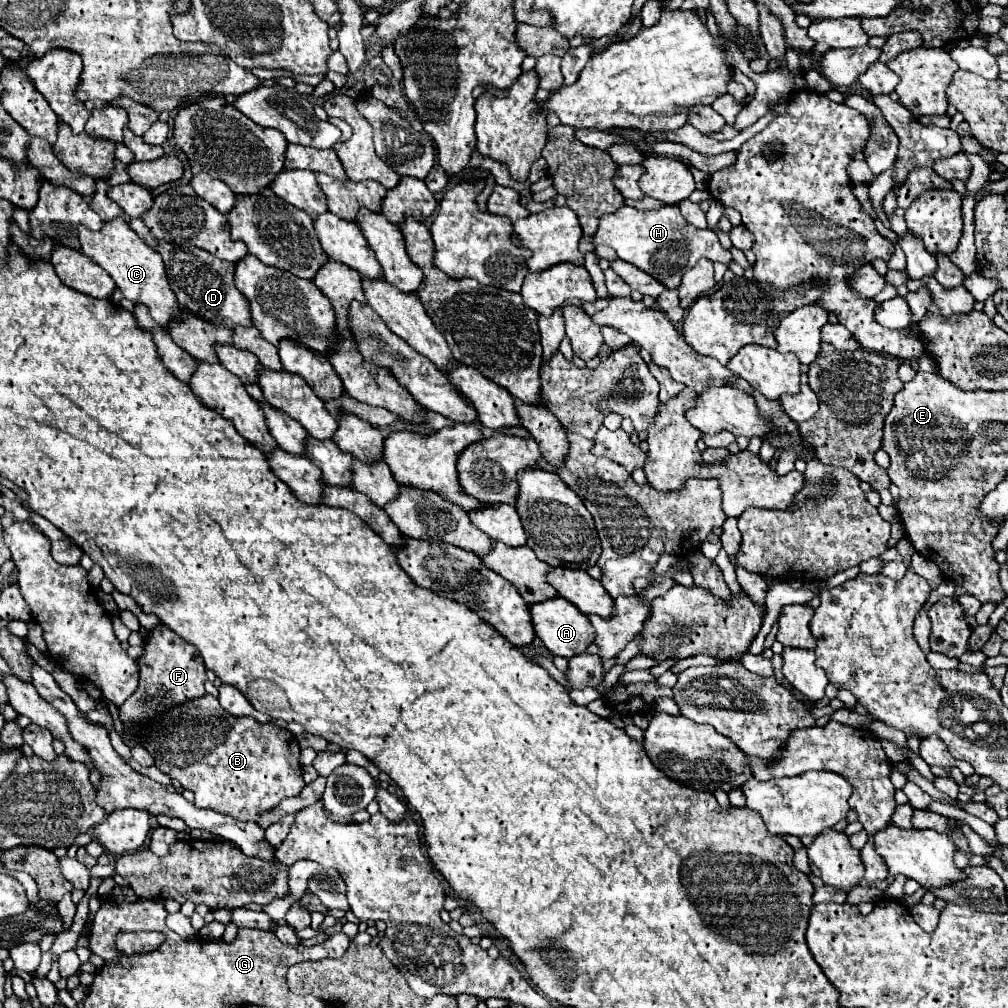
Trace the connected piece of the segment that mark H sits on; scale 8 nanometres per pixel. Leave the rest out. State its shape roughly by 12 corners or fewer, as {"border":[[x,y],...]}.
{"border":[[622,206],[592,244],[676,288],[700,258],[732,262],[678,206]]}

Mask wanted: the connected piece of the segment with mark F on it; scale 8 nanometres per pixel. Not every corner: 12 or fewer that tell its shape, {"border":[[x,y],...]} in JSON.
{"border":[[170,628],[154,630],[138,658],[140,684],[122,706],[124,742],[148,712],[206,694],[200,654]]}

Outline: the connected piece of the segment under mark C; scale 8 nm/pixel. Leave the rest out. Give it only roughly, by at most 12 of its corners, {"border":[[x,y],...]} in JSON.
{"border":[[124,218],[80,224],[82,252],[166,328],[178,316],[162,256]]}

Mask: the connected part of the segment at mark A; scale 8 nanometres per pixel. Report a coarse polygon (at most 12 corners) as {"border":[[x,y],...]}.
{"border":[[560,596],[530,604],[536,636],[570,658],[592,642],[588,616]]}

